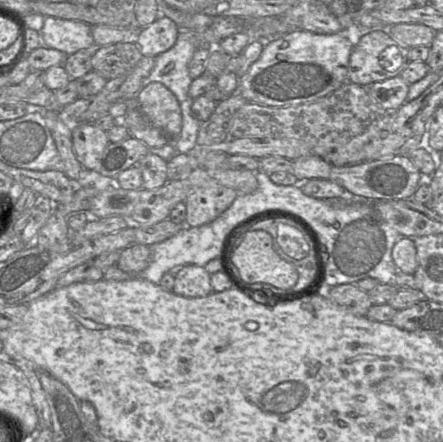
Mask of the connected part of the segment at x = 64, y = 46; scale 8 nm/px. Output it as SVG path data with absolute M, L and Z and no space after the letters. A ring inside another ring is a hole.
M44 16L40 31L46 47L72 55L79 50L94 50L96 47L91 26L85 22Z

